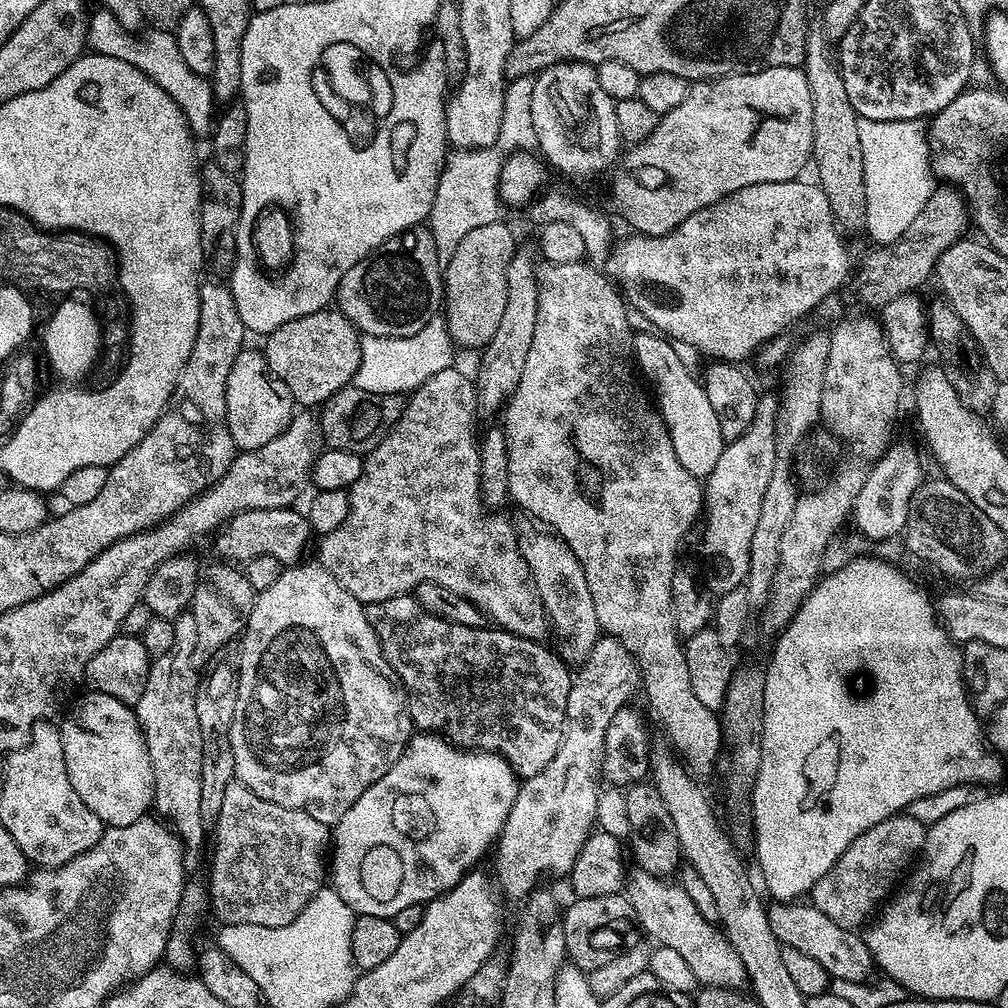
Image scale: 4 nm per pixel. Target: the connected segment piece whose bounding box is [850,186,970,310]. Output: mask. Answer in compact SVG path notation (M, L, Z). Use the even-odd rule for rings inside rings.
M937 187L926 202L926 206L922 206L922 210L918 210L914 222L910 222L910 226L906 226L906 230L902 230L902 234L893 244L886 244L877 247L876 252L872 252L864 260L864 265L855 269L854 275L850 280L850 289L852 288L852 300L856 304L861 304L864 308L873 308L879 310L886 306L886 302L894 302L894 298L899 296L907 296L915 293L916 288L923 286L927 280L933 279L936 263L938 258L942 258L942 254L946 252L954 244L960 240L967 230L970 228L970 217L968 215L968 207L963 197L952 191L949 187Z

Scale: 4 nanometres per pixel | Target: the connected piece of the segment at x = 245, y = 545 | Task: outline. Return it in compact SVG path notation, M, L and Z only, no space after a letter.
M289 506L240 512L215 533L216 552L220 555L217 557L228 562L247 562L259 556L269 556L278 558L278 562L285 566L297 563L305 555L304 547L308 544L308 536L313 535L313 530L308 524L307 515L296 510Z

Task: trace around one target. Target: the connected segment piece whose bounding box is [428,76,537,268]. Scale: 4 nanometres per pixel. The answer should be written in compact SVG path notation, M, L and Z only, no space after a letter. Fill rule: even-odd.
M523 76L512 80L505 87L502 126L499 127L499 136L492 146L456 150L445 159L445 168L440 174L434 206L431 207L428 219L428 227L442 268L449 264L456 253L458 242L466 238L470 231L501 221L502 206L504 207L501 196L502 171L512 155L537 149L537 134L531 117L533 96L533 77Z

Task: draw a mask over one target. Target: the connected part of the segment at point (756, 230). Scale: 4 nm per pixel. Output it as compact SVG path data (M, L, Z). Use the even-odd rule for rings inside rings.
M804 178L787 180L786 182L758 182L754 186L746 186L686 218L670 234L665 236L641 236L639 234L629 235L629 240L624 245L619 245L618 258L620 254L620 280L623 295L627 303L642 313L646 314L650 321L654 322L659 333L681 345L689 344L700 352L705 352L708 358L726 360L729 362L744 362L751 357L770 338L787 333L788 327L795 320L800 320L804 315L811 313L832 292L840 292L849 283L850 273L853 271L854 263L848 257L848 248L840 241L841 229L838 221L830 208L830 198L821 190L819 183L807 184Z

